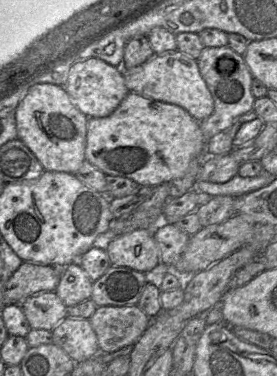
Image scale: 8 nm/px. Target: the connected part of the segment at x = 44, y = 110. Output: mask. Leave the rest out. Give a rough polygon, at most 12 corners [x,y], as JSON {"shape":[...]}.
{"shape":[[62,86],[16,111],[18,139],[49,172],[76,173],[88,118]]}

